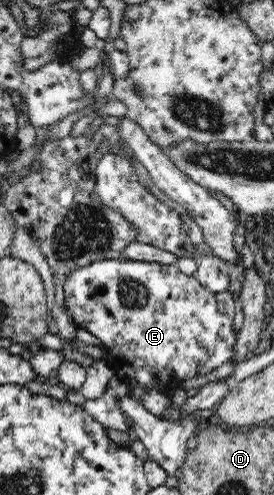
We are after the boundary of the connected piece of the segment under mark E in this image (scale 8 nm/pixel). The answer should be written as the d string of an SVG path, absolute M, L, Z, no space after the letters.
M118 259L93 262L91 265L76 269L64 281L63 295L62 305L67 315L71 317L76 327L86 329L91 335L95 336L95 339L99 339L100 345L107 351L107 355L102 358L102 360L113 368L114 375L127 386L130 383L136 382L136 385L140 385L147 393L160 391L168 395L168 393L172 393L181 382L187 379L195 379L195 377L207 377L209 373L213 373L213 371L219 369L221 365L225 365L225 363L233 360L238 335L238 331L235 330L233 325L235 311L237 311L233 294L231 294L229 290L222 291L221 293L211 293L200 284L200 281L194 274L186 275L182 273L179 268L177 268L177 265L147 261L123 261Z

